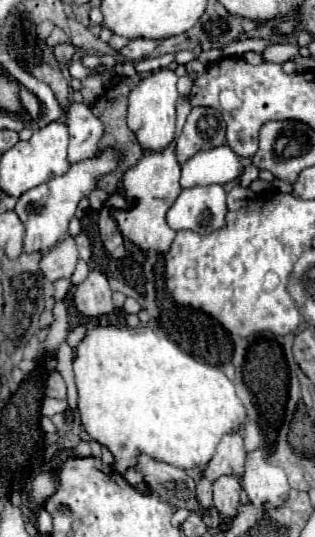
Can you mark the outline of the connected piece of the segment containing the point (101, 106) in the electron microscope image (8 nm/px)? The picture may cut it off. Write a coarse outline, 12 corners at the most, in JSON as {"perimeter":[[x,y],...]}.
{"perimeter":[[120,78],[92,106],[106,122],[98,150],[126,150],[126,166],[142,158],[144,148],[126,124],[128,94],[136,82]]}

